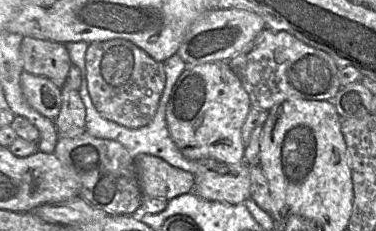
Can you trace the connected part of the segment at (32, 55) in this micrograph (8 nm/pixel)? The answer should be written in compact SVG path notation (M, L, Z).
M24 37L21 43L23 70L52 80L59 88L66 84L73 65L63 43Z

